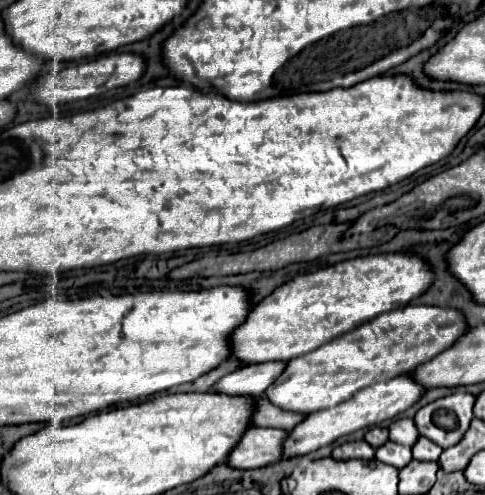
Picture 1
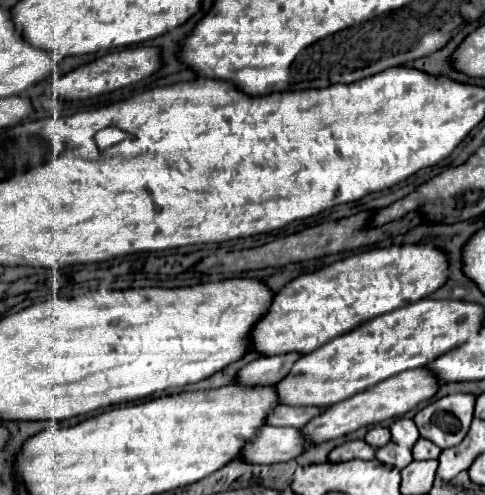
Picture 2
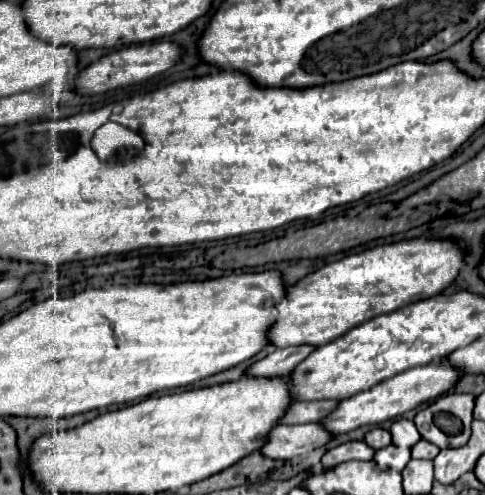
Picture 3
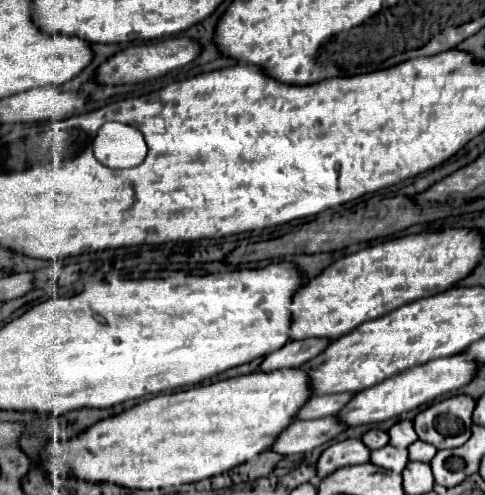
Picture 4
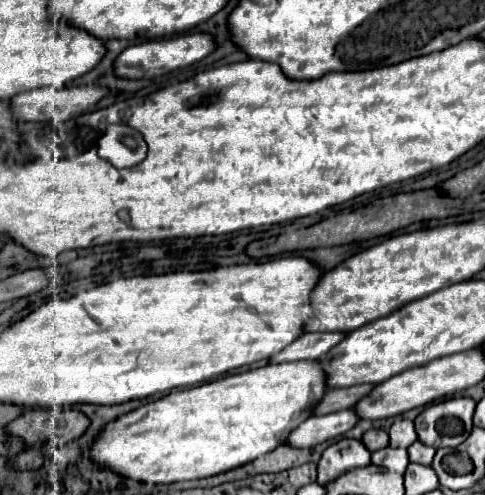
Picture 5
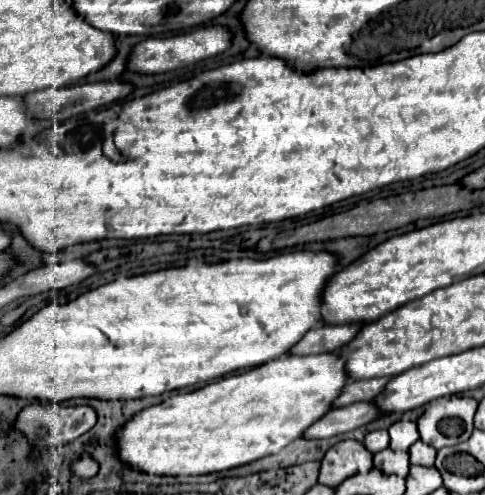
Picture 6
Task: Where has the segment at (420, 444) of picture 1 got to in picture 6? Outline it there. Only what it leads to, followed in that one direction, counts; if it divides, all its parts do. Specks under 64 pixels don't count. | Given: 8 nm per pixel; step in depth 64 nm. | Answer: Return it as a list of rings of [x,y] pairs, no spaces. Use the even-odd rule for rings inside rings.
[[[416,442],[410,448],[410,464],[418,464],[418,466],[434,466],[434,458],[436,458],[436,450],[424,442]]]

